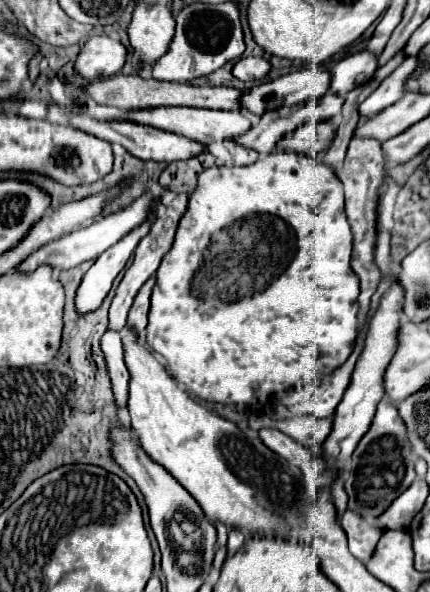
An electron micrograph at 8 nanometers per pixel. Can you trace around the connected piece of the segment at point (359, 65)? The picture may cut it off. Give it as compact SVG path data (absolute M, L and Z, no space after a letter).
M361 50L361 52L355 52L355 54L343 58L333 68L331 92L337 92L337 94L351 92L353 88L365 84L365 80L371 80L377 68L379 68L377 56L369 50Z

